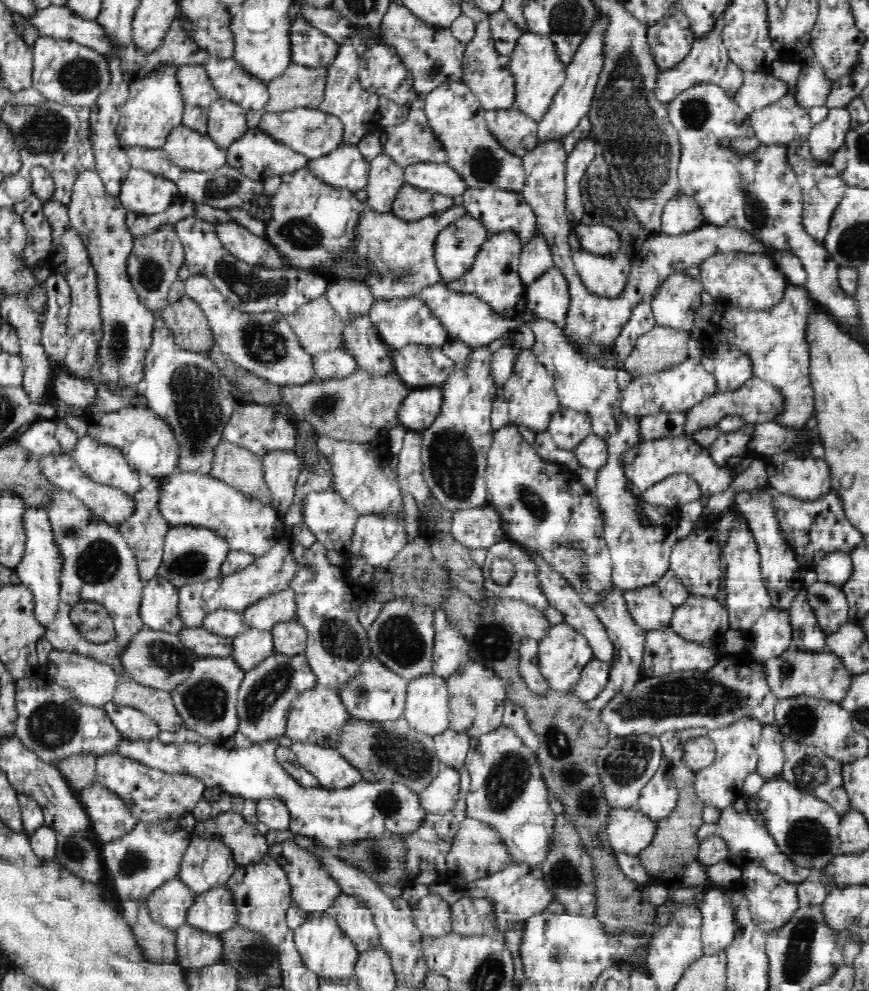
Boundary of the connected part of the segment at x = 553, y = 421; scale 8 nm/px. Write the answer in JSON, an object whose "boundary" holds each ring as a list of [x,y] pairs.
{"boundary":[[[559,408],[550,419],[547,432],[557,448],[573,451],[584,438],[591,435],[591,426],[584,413]]]}

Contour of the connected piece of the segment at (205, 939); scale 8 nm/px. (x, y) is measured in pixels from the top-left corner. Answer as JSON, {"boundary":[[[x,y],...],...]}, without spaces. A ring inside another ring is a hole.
{"boundary":[[[188,924],[175,930],[175,964],[188,975],[190,971],[211,967],[221,962],[222,943],[213,935]]]}

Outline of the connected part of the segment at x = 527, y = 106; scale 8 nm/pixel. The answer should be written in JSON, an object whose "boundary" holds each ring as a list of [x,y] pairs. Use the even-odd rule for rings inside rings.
{"boundary":[[[532,32],[524,33],[510,56],[512,76],[514,77],[513,110],[539,125],[543,123],[548,110],[554,104],[558,91],[565,81],[565,63],[560,60],[553,42]]]}

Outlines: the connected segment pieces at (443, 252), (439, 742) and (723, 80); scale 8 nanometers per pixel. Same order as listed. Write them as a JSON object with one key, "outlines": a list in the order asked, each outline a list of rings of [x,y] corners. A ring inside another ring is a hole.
{"outlines":[[[[469,214],[463,216],[443,228],[434,240],[434,263],[443,280],[456,280],[462,276],[465,270],[470,268],[476,256],[476,252],[480,250],[480,245],[489,237],[490,234],[482,227],[480,221],[472,218]]],[[[452,728],[433,737],[434,752],[442,766],[456,769],[464,764],[471,737]]],[[[731,2],[728,4],[727,8],[724,8],[724,10],[720,12],[720,16],[718,16],[718,18],[716,18],[716,22],[712,24],[712,28],[708,28],[708,32],[704,32],[702,36],[696,37],[690,54],[679,64],[679,67],[676,67],[674,70],[665,72],[660,78],[658,78],[656,89],[658,101],[664,104],[668,104],[674,98],[676,98],[678,92],[682,92],[682,90],[690,88],[690,86],[694,86],[700,82],[711,82],[712,84],[717,84],[718,86],[721,86],[725,92],[730,95],[730,97],[736,93],[736,88],[740,88],[740,84],[742,84],[743,72],[738,69],[734,63],[731,62],[731,58],[729,57],[729,50],[726,48],[726,45],[723,41],[725,16],[727,15],[727,10],[729,9],[730,5]]]]}

